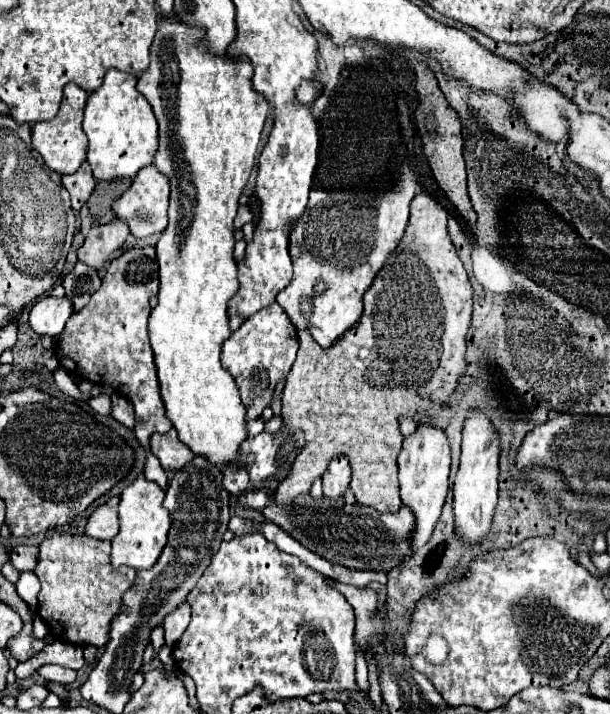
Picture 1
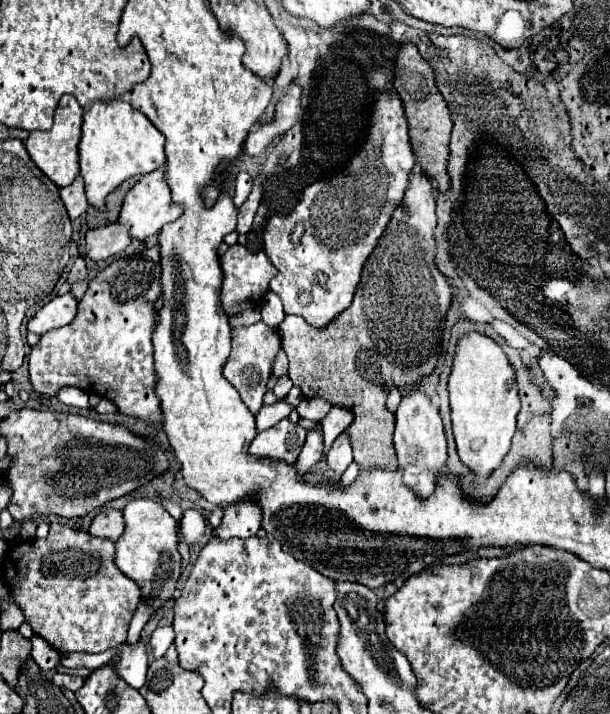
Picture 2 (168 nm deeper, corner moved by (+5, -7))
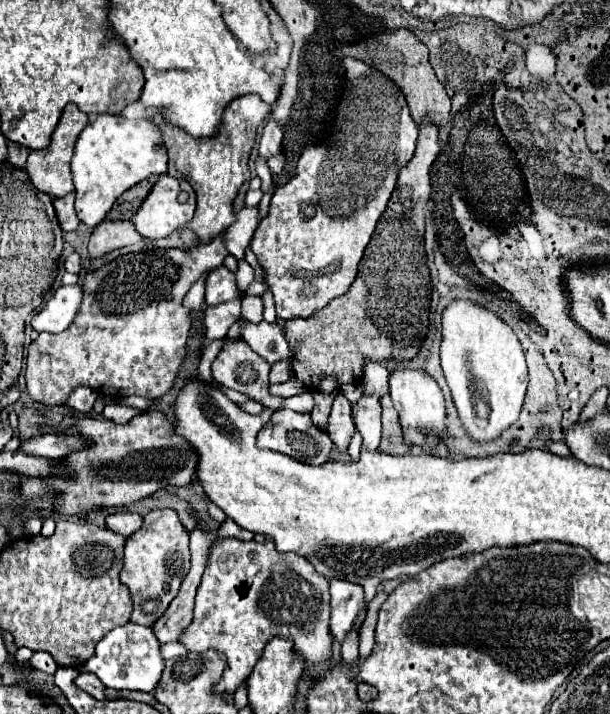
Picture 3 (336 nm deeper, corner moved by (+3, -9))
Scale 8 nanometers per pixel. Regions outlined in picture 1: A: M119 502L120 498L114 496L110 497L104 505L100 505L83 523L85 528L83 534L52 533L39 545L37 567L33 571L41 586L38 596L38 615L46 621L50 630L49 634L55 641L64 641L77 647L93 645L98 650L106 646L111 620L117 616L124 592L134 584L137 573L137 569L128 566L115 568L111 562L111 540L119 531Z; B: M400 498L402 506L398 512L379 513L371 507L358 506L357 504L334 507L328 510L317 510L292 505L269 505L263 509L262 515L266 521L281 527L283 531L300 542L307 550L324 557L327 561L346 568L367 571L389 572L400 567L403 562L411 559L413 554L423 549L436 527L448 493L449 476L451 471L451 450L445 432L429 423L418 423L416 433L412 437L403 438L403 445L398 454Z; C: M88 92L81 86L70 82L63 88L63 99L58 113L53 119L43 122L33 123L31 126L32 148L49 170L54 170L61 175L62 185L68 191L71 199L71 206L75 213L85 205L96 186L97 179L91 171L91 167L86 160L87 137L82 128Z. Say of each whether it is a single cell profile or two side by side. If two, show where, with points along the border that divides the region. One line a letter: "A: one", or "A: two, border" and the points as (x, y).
A: two, border (83, 534), (100, 540), (110, 541)
B: two, border (402, 506), (404, 505), (413, 517), (413, 526), (408, 535), (406, 559)
C: two, border (85, 160), (75, 171), (61, 175)

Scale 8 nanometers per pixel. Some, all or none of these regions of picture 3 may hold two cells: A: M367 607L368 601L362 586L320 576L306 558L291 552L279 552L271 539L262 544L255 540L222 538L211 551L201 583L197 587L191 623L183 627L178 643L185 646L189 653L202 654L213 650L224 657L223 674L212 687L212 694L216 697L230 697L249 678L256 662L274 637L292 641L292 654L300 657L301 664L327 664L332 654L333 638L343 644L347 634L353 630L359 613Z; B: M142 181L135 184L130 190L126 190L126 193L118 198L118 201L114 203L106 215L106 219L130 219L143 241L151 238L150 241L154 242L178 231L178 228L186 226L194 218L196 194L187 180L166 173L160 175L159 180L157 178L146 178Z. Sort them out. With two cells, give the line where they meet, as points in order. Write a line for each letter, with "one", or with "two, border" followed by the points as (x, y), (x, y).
A: two, border (329, 579), (329, 631), (333, 637)
B: two, border (156, 179), (143, 199), (130, 218)

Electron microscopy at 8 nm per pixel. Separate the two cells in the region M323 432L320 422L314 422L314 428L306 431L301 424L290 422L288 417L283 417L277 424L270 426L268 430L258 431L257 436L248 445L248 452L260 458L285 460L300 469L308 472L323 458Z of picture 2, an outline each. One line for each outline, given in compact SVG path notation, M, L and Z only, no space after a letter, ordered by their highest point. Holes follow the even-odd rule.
M283 417L268 430L258 431L248 445L248 452L260 458L285 460L294 463L300 456L307 437L306 428Z
M314 422L314 428L307 431L305 445L294 465L301 472L308 472L323 458L323 432L320 422Z

